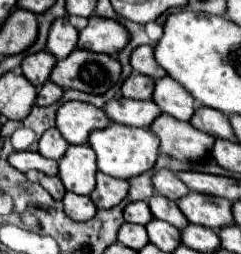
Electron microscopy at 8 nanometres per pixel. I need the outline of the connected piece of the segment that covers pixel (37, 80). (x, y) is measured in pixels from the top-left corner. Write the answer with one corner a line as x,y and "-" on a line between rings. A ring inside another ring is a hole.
40,51
40,53
34,53
34,55
28,55
24,61
22,61
22,73
24,77
36,87
40,89
48,79
50,79
50,73
56,65
56,59
52,53
46,53
46,51

